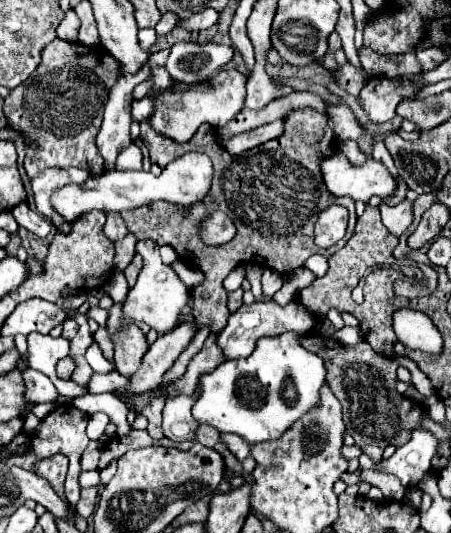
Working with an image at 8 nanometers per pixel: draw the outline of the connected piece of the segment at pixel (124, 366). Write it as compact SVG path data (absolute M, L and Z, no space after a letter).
M127 324L113 336L113 362L119 374L131 376L141 366L141 358L149 344L145 334L135 326Z

